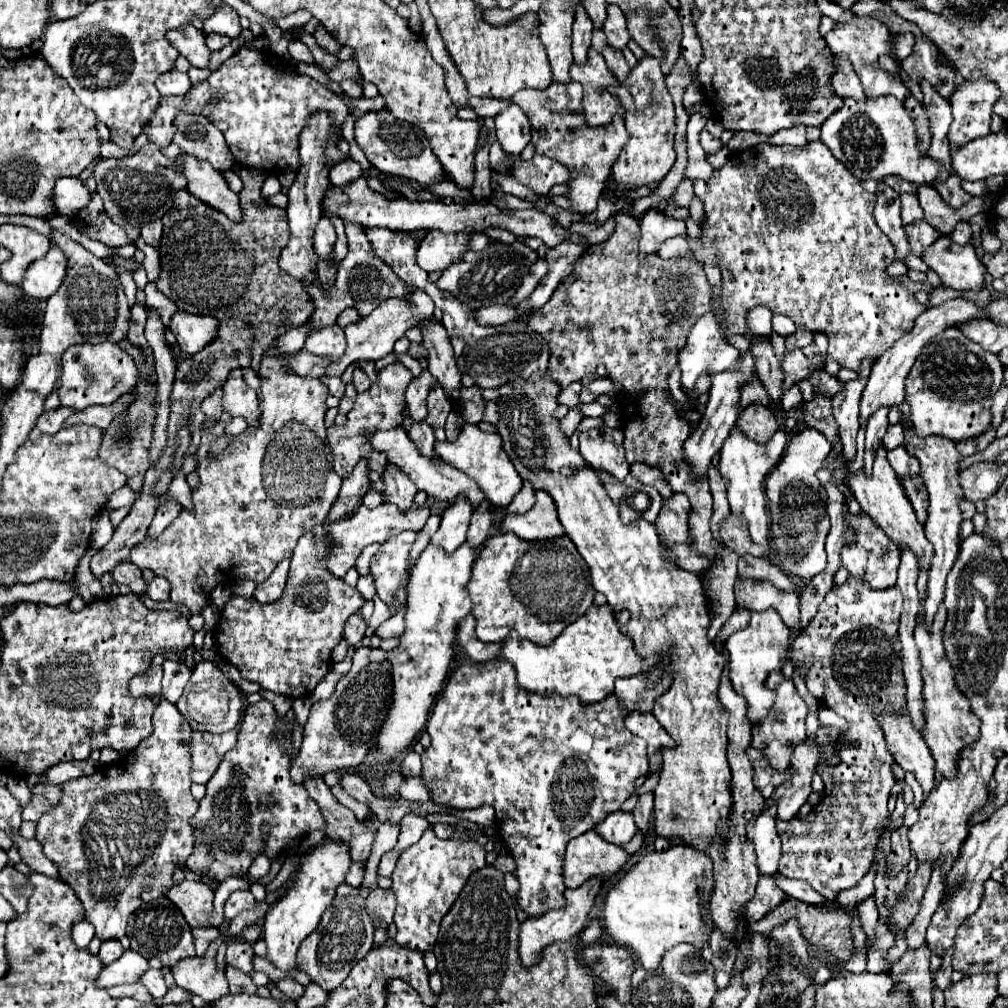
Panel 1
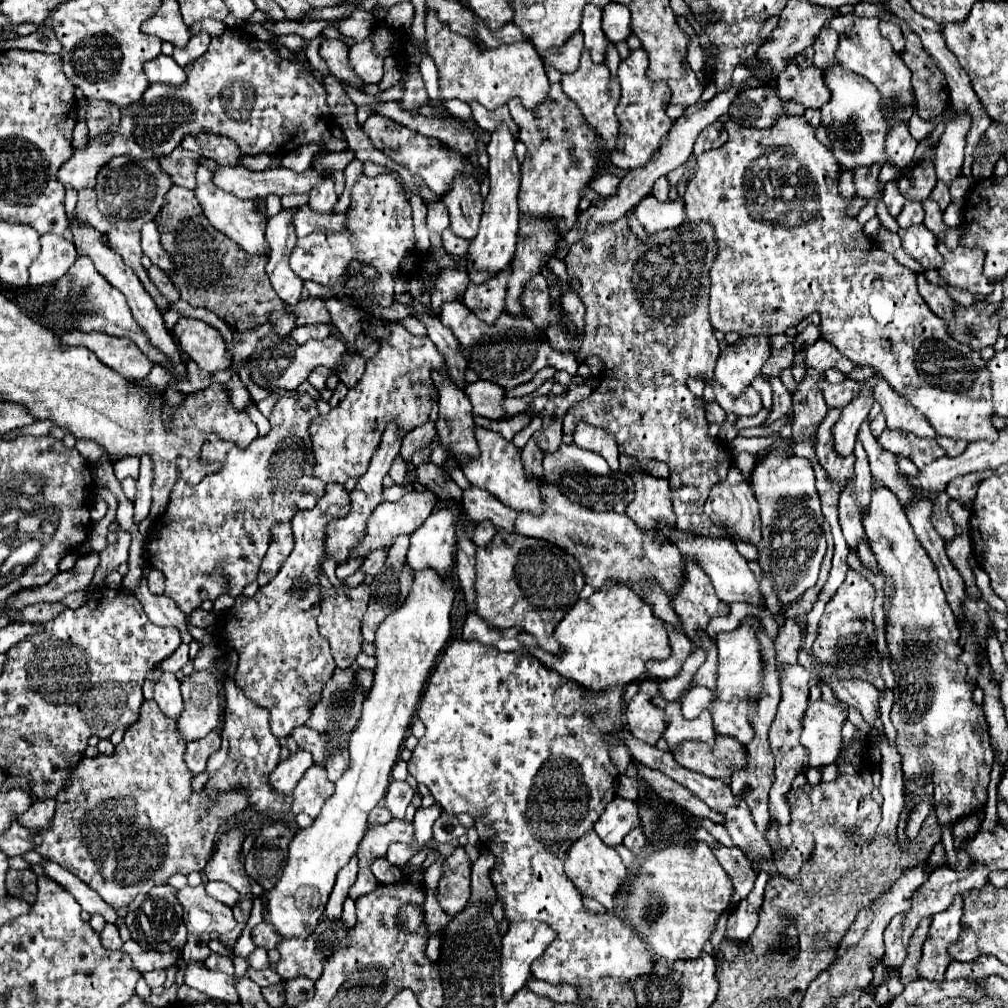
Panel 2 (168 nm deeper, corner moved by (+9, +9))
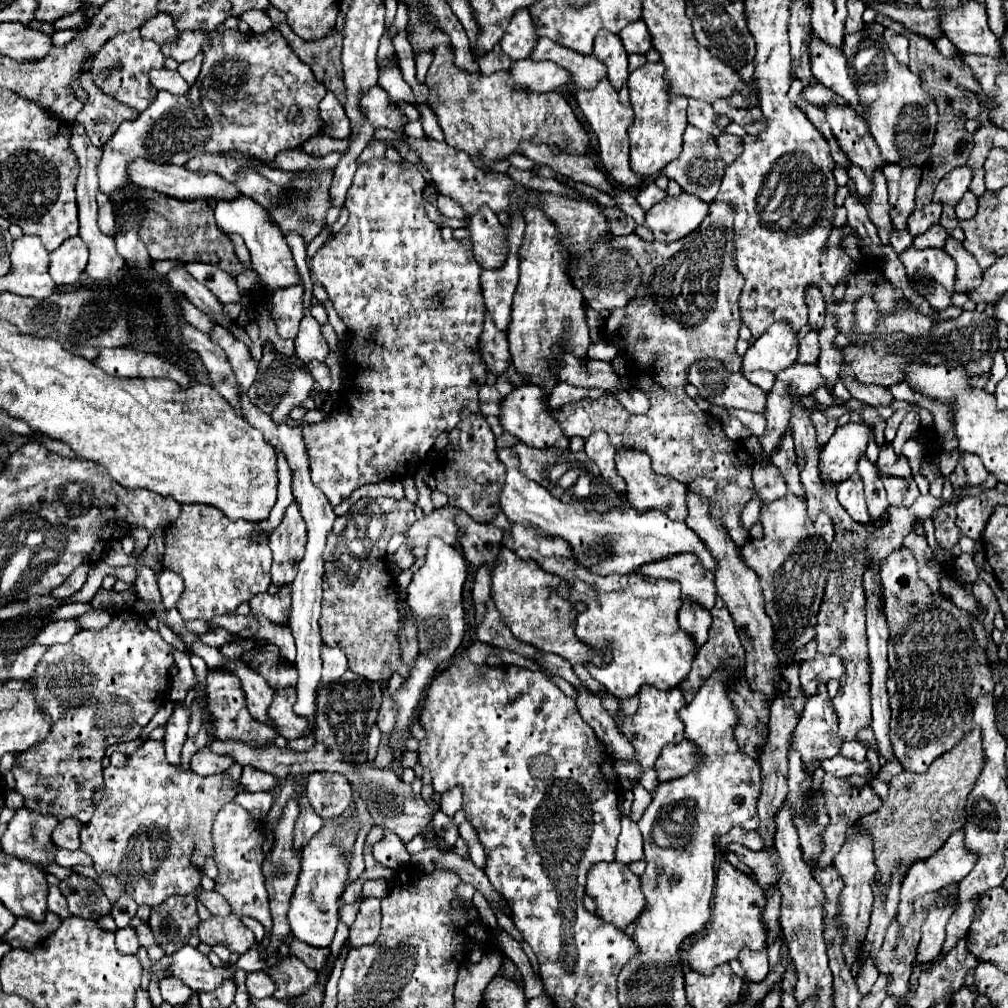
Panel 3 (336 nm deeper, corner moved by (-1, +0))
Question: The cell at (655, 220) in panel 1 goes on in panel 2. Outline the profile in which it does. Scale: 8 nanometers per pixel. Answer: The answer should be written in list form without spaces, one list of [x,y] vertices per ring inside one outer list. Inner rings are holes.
[[[654,195],[644,197],[636,209],[634,209],[638,221],[648,233],[664,231],[664,229],[676,229],[684,223],[684,201],[658,201]]]

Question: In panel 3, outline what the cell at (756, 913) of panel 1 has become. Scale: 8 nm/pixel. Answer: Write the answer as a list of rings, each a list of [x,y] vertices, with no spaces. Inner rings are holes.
[[[742,950],[738,960],[740,960],[742,968],[746,970],[744,980],[748,980],[748,982],[762,982],[768,976],[768,972],[770,972],[766,950],[762,950],[762,952],[750,952],[750,950],[744,952]]]

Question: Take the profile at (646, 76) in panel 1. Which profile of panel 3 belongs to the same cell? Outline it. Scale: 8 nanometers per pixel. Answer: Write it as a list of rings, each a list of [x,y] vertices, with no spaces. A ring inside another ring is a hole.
[[[646,62],[642,68],[634,70],[628,78],[630,100],[634,108],[634,124],[628,130],[630,136],[630,166],[640,176],[654,176],[660,174],[662,168],[676,160],[682,150],[682,134],[688,126],[686,122],[686,108],[688,100],[670,96],[668,84],[664,80],[664,64],[650,64]]]

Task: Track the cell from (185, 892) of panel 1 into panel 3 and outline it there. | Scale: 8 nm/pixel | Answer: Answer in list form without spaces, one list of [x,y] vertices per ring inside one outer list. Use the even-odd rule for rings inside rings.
[[[234,914],[212,916],[208,922],[202,922],[198,926],[198,934],[202,942],[210,946],[222,944],[234,954],[244,954],[256,946],[252,930],[248,930]]]

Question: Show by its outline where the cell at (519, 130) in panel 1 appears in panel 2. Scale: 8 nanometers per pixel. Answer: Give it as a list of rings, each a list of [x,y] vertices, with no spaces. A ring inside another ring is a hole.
[[[500,123],[494,133],[490,133],[488,143],[488,175],[490,175],[490,193],[484,199],[484,213],[480,221],[478,235],[470,241],[468,247],[468,271],[470,279],[474,283],[482,283],[502,271],[512,259],[516,251],[516,239],[518,239],[518,187],[520,187],[520,163],[514,155],[514,135],[510,133],[506,123]]]

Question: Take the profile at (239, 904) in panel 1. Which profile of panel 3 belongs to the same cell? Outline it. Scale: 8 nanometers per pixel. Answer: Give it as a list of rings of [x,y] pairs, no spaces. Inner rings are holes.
[[[200,890],[200,894],[196,894],[196,898],[198,898],[200,904],[204,904],[216,916],[228,916],[232,912],[230,906],[228,906],[228,902],[216,890],[210,890],[210,892]]]

